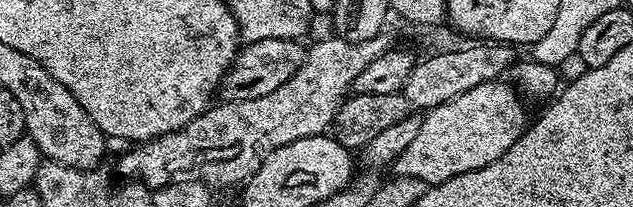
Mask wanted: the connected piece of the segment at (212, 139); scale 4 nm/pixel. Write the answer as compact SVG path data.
M381 34L369 40L320 40L313 48L309 47L304 54L302 66L290 78L290 82L282 82L278 90L270 90L270 94L262 94L262 98L253 100L226 100L213 103L201 116L186 122L173 132L155 136L153 140L137 143L124 157L116 168L133 181L142 183L150 190L155 190L172 183L173 180L185 174L195 173L209 188L219 190L228 188L231 184L243 185L262 166L264 159L278 146L286 146L290 142L298 142L298 138L323 136L333 127L336 111L349 95L354 78L374 62L383 52L389 51L387 35Z

